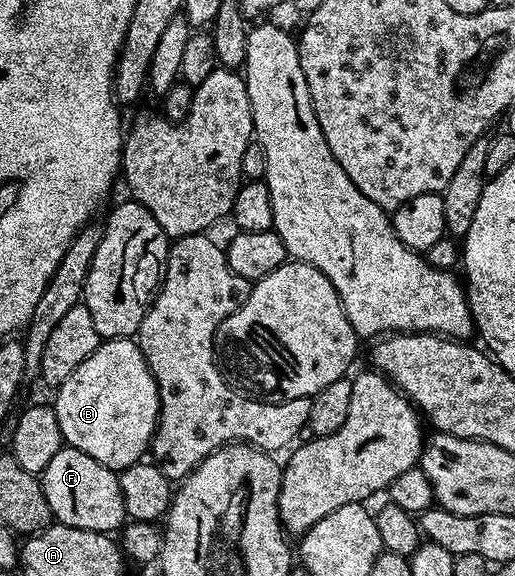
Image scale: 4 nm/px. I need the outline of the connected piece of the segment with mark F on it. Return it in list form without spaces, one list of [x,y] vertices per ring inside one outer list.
[[[65,445],[58,453],[54,453],[50,465],[46,465],[42,472],[42,482],[55,522],[65,523],[74,529],[105,533],[115,532],[125,526],[126,516],[119,474],[94,461],[94,457],[86,457],[86,453]]]

